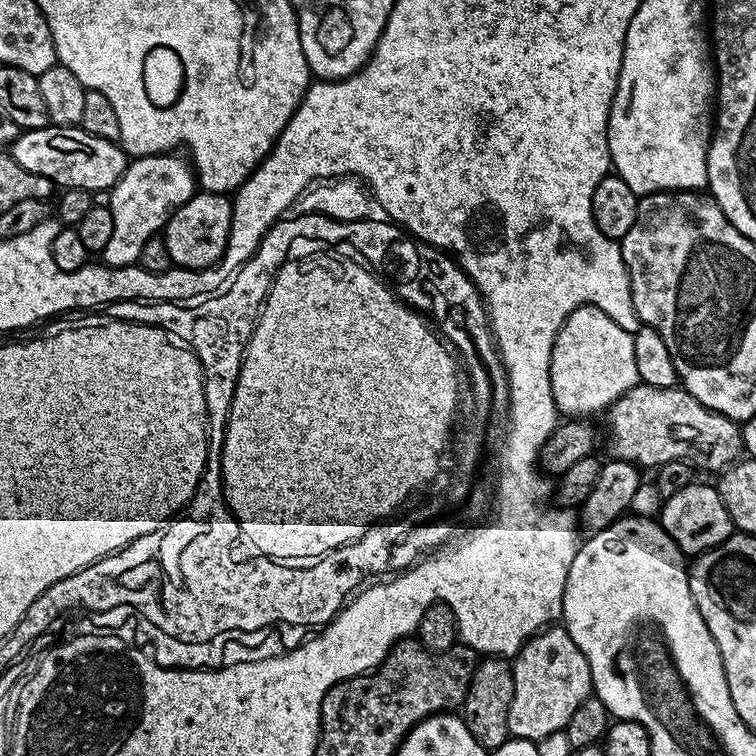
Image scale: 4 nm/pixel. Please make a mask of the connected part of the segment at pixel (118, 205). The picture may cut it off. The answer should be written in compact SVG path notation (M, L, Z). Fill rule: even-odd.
M159 152L153 156L137 156L129 163L122 178L110 189L106 200L106 207L114 214L114 231L110 242L106 242L102 253L102 260L107 267L125 268L139 261L142 246L146 246L148 239L157 235L167 225L168 219L198 191L196 173L189 161L183 155L172 152Z

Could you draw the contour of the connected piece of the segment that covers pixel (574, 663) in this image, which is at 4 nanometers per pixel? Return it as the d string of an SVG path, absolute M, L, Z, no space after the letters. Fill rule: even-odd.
M548 626L537 632L535 636L531 636L516 653L511 666L514 678L514 702L510 702L508 730L517 740L535 742L546 738L546 734L563 732L574 710L582 706L585 698L593 695L592 675L590 666L586 662L586 654L578 650L574 638L570 638L567 628L563 626Z

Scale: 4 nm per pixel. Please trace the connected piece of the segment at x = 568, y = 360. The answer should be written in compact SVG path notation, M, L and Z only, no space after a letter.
M586 304L572 311L567 319L564 320L564 324L555 338L554 349L551 351L550 386L557 411L570 418L586 418L584 416L588 414L594 414L600 410L602 412L610 408L614 401L616 401L618 397L621 397L626 390L630 390L634 387L634 385L638 384L639 374L635 363L633 338L634 334L623 330L619 321L615 317L606 314L604 311L600 310L598 307L594 307L592 304Z

